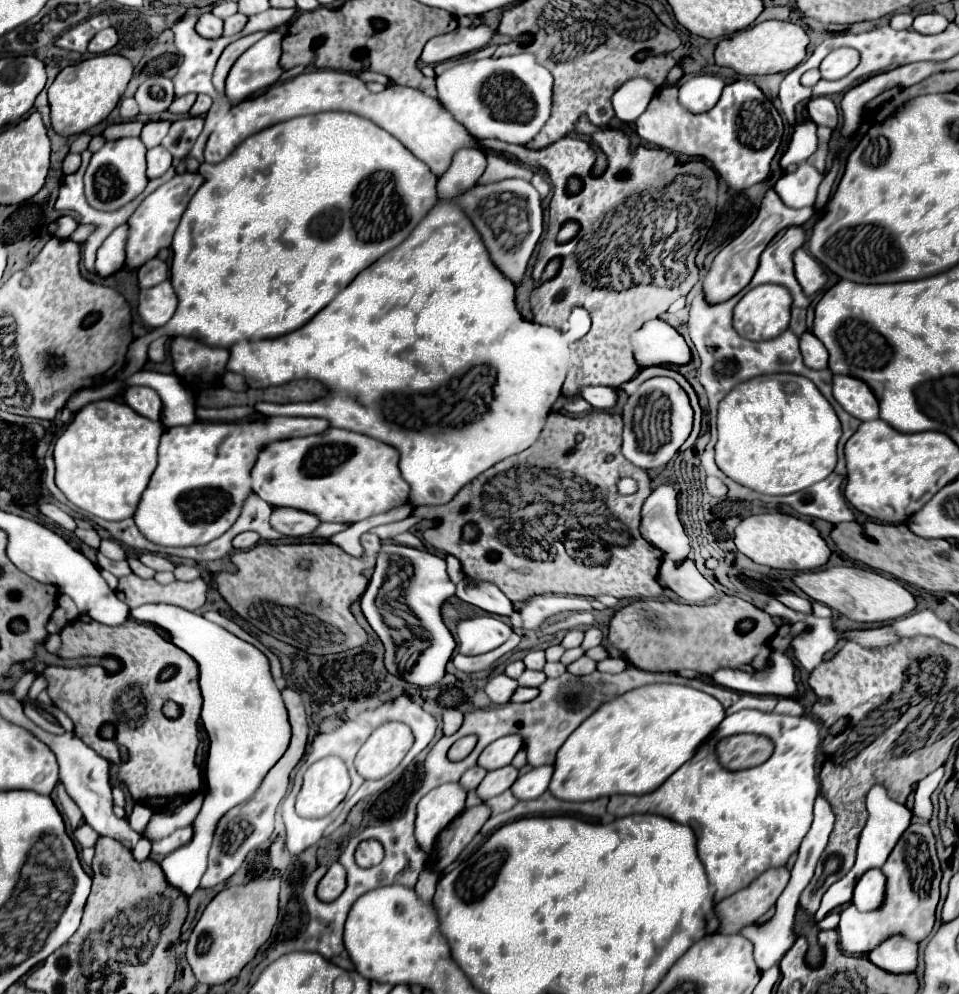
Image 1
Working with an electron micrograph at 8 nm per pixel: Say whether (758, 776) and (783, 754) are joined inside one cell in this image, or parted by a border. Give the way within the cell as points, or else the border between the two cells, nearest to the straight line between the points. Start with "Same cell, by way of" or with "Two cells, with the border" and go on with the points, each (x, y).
Same cell, by way of (770, 766)

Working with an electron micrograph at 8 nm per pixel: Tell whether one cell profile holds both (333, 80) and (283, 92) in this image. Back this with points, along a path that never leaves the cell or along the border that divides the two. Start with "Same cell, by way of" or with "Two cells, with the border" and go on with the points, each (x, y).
Same cell, by way of (308, 88)

